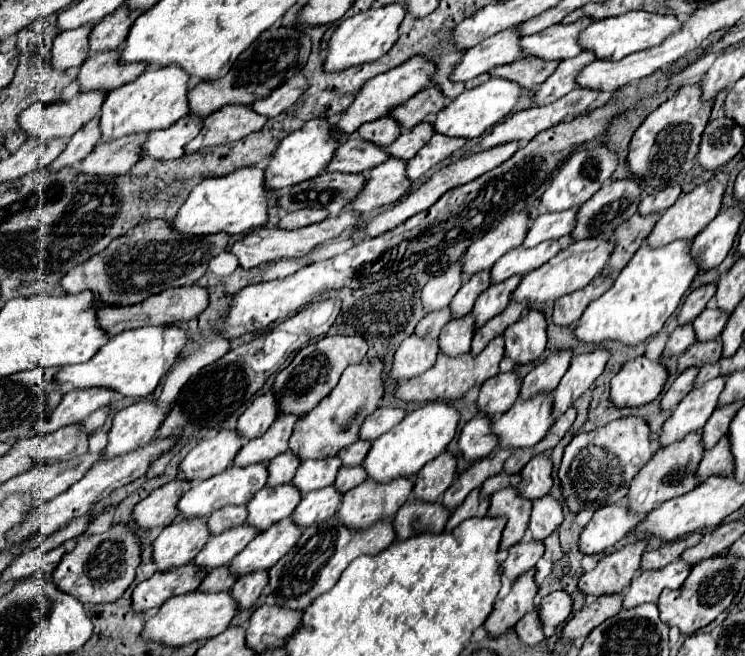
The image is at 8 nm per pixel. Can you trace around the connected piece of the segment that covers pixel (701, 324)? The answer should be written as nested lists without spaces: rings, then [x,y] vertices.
[[[707,308],[703,314],[699,314],[693,322],[693,328],[695,328],[695,338],[697,342],[709,342],[709,340],[715,340],[725,324],[727,324],[729,316],[719,312],[717,308]]]

